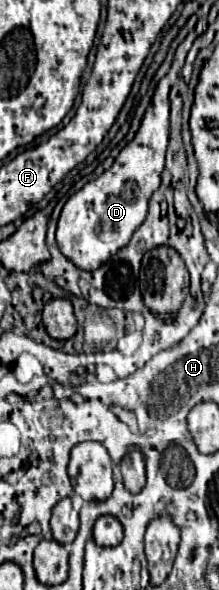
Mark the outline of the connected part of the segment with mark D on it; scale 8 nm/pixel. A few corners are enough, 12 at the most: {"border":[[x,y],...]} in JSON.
{"border":[[190,33],[136,137],[66,201],[58,249],[96,271],[128,245],[160,187],[168,93]]}

